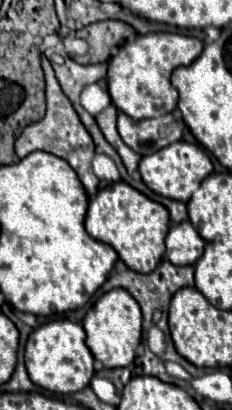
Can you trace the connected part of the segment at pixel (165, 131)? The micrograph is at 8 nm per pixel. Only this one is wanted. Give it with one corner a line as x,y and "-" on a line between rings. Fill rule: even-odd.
118,112
118,132
122,140
142,156
158,152
160,148
166,148
168,144
180,140
182,130
184,124
176,122
172,114
136,122
128,114

